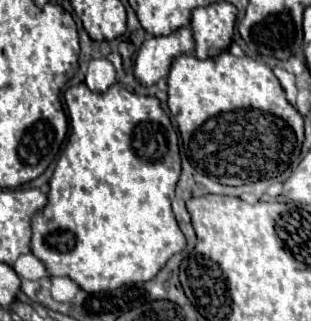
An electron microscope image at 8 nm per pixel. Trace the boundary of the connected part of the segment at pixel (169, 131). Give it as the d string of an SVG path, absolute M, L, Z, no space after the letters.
M82 82L82 84L70 86L64 92L64 100L66 100L66 106L68 106L68 112L70 112L72 130L70 130L68 144L64 148L64 154L60 156L60 160L56 164L56 170L54 170L54 174L50 178L48 204L42 210L42 216L46 220L38 220L38 214L34 216L36 226L32 230L32 252L46 264L50 276L66 276L66 278L72 278L86 292L106 292L106 290L116 290L120 286L128 286L128 284L152 280L162 270L162 266L168 262L170 256L174 256L176 252L182 252L186 248L186 238L180 232L178 222L176 222L176 218L172 214L172 208L170 208L170 196L174 194L176 182L180 178L180 152L178 152L178 136L176 136L176 130L174 130L170 118L160 108L158 98L138 96L138 94L126 90L120 82L112 84L106 92L100 92L100 94L88 90L88 86Z

